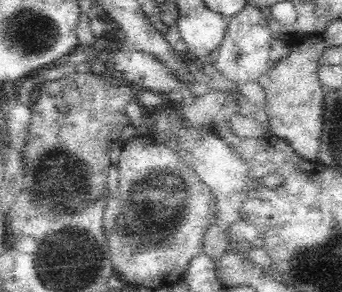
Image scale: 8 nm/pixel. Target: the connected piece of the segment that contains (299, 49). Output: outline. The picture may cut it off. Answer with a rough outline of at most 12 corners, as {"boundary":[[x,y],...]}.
{"boundary":[[320,34],[259,79],[269,130],[318,161]]}

